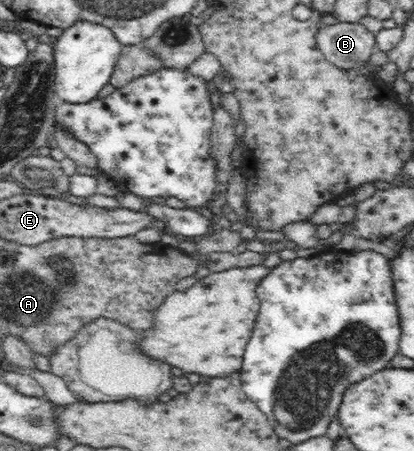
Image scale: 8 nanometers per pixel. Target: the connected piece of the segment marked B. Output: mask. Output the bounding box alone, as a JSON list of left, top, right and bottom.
[315,21,379,69]

